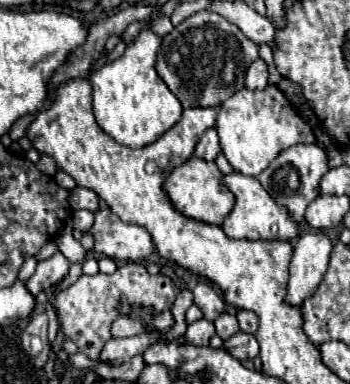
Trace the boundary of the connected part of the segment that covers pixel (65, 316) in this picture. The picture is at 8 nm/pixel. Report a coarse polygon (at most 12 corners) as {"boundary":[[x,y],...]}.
{"boundary":[[143,264],[81,276],[57,294],[61,330],[91,360],[117,304],[169,310],[179,288]]}

